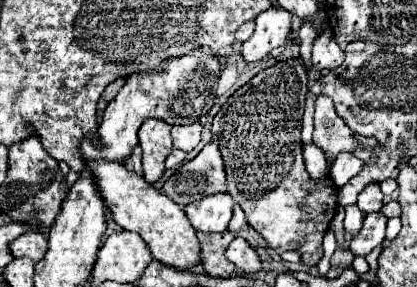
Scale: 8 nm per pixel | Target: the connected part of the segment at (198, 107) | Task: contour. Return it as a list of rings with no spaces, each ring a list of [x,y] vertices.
[[[201,49],[163,61],[153,71],[133,73],[127,77],[127,83],[117,93],[117,97],[105,107],[103,121],[97,129],[99,143],[93,143],[91,139],[81,141],[83,161],[125,161],[137,145],[137,131],[147,117],[163,119],[169,125],[187,125],[199,121],[199,117],[213,105],[213,87],[217,79],[219,61]]]

